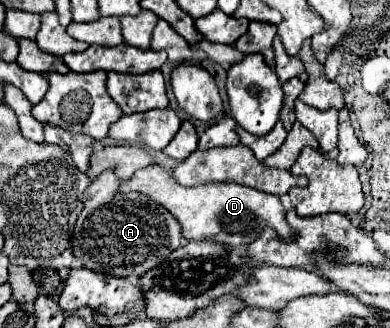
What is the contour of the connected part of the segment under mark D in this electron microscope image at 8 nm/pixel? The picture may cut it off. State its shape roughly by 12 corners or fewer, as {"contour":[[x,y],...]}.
{"contour":[[151,164],[121,182],[181,224],[187,240],[291,238],[277,196],[241,184],[185,188]]}

